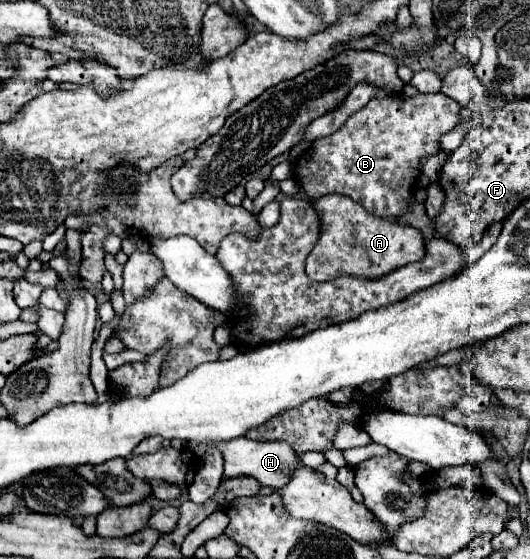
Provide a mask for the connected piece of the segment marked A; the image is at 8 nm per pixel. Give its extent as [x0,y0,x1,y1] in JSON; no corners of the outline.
[305,196,423,282]

